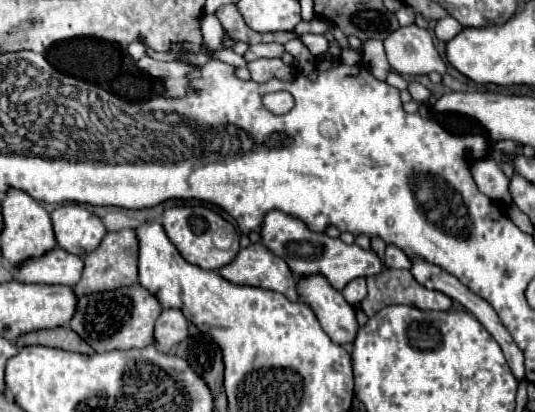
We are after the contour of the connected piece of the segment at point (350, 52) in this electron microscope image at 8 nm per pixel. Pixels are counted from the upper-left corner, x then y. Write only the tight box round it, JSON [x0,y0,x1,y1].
[341,47,363,65]

